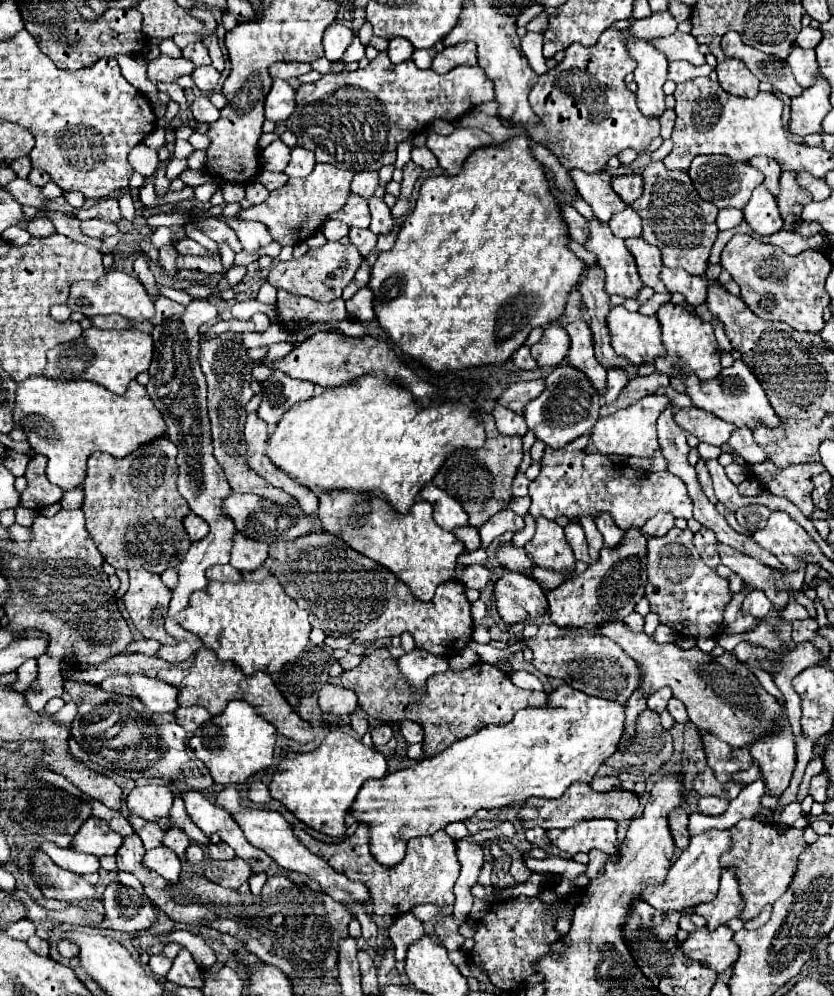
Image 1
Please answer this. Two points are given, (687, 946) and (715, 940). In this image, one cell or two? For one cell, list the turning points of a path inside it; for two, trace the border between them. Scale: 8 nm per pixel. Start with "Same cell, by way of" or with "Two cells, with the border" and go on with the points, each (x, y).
Same cell, by way of (701, 944)

